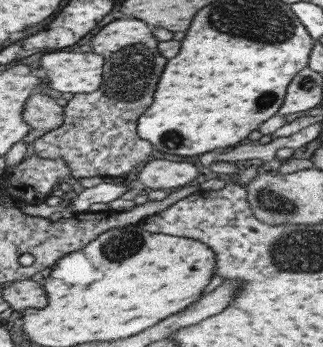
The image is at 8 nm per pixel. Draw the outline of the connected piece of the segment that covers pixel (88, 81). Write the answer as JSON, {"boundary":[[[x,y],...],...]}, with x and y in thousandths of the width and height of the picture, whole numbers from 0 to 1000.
{"boundary":[[[167,147],[142,153],[142,164],[130,170],[136,199],[155,205],[161,222],[161,245],[167,256],[192,268],[291,268],[319,251],[325,239],[325,196],[331,187],[331,164],[291,150],[229,153],[229,147]]]}

